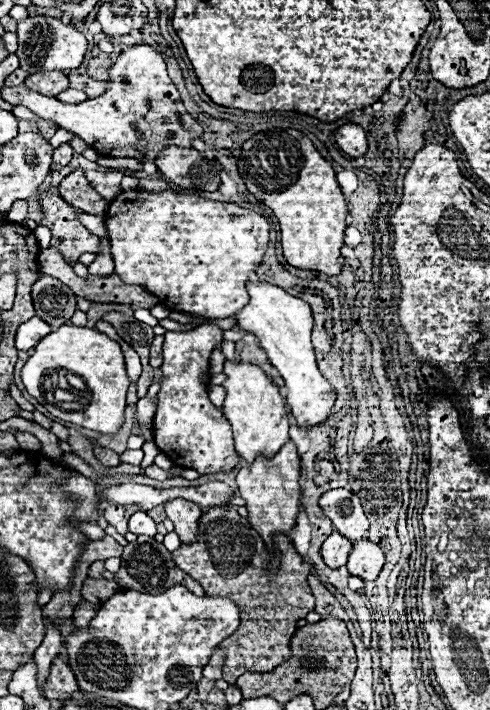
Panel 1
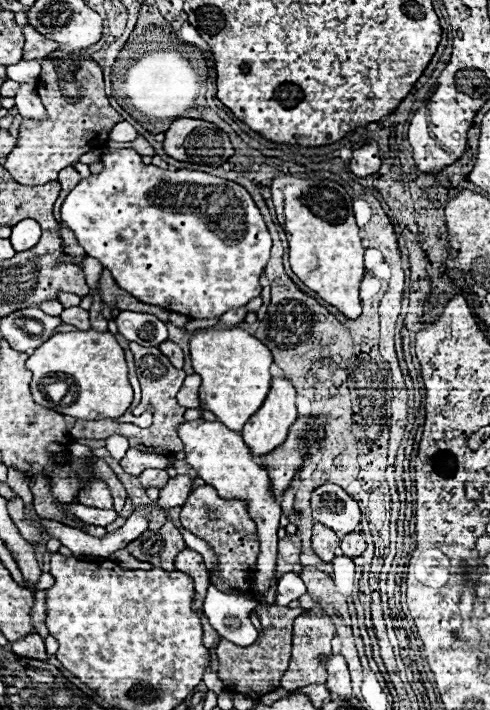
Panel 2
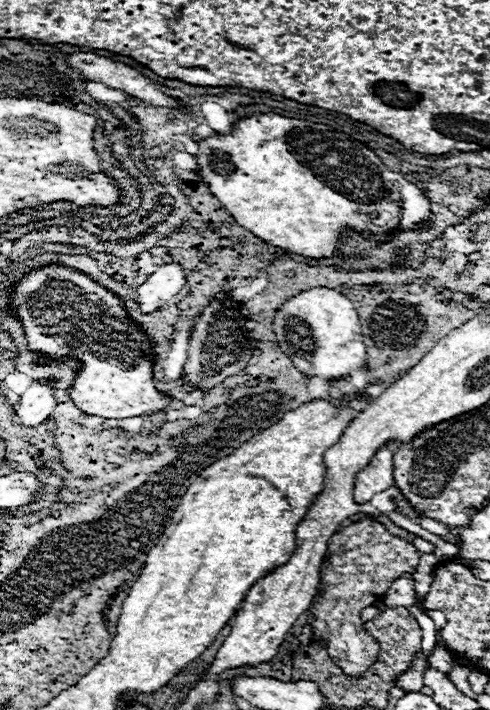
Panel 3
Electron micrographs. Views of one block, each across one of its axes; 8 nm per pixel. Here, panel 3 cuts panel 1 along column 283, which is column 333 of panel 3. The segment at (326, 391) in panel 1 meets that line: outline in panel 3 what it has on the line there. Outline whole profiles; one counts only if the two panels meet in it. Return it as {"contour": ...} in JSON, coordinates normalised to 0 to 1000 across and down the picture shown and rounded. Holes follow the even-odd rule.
{"contour":[[[649,403],[588,420],[559,445],[559,468],[576,496],[620,527],[678,535],[743,513],[747,487],[735,470],[731,439],[690,408]]]}

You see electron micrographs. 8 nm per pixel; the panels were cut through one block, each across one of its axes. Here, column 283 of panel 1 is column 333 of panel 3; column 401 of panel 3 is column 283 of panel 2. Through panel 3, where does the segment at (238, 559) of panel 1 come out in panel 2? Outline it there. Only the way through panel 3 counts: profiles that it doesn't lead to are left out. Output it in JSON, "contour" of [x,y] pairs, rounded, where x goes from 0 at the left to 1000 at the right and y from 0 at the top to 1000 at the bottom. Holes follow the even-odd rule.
{"contour":[[[584,752],[567,761],[567,786],[563,786],[563,814],[576,814],[584,806],[612,808],[618,799],[610,792],[616,763],[608,752]]]}

